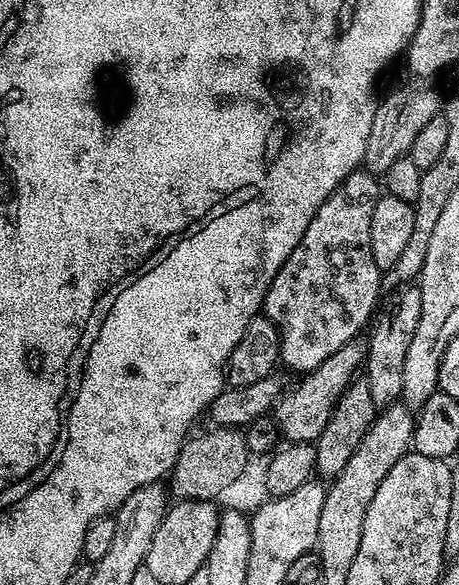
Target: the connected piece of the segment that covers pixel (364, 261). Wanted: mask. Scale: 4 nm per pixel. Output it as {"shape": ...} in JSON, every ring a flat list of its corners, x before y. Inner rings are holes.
{"shape":[[359,168,336,187,334,194,328,196,324,204,320,204,316,216,312,216,308,232,304,232,292,256,288,256,280,272,276,272,266,293,264,314,270,323,278,328,281,365,295,370,298,376,305,376,311,370,320,368,320,364,336,352,340,352,340,348,344,348,346,342,359,337,375,317,374,305,378,302,378,285,383,285,384,278,372,260,372,208,376,199,380,197,379,183,377,186,374,182,377,182,375,175]]}

